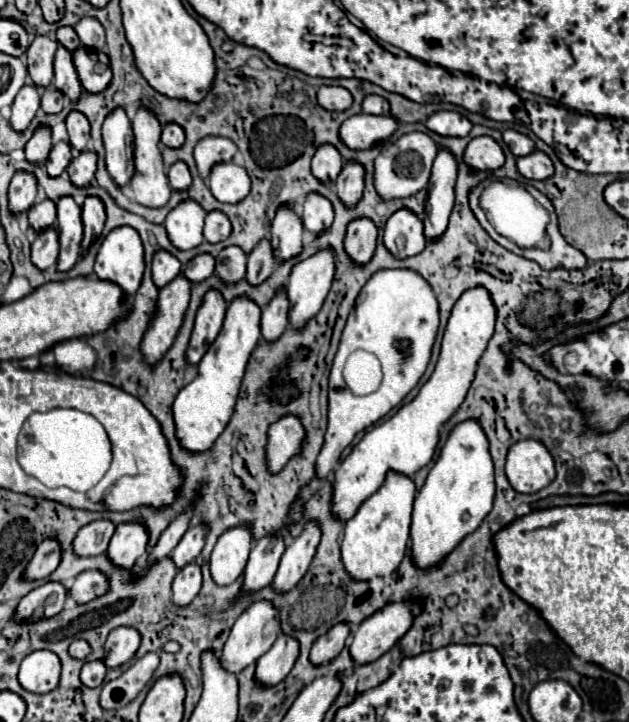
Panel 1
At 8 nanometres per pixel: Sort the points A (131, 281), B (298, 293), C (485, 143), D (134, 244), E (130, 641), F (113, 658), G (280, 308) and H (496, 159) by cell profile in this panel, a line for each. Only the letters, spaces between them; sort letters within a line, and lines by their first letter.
A D
B
C H
E F
G

